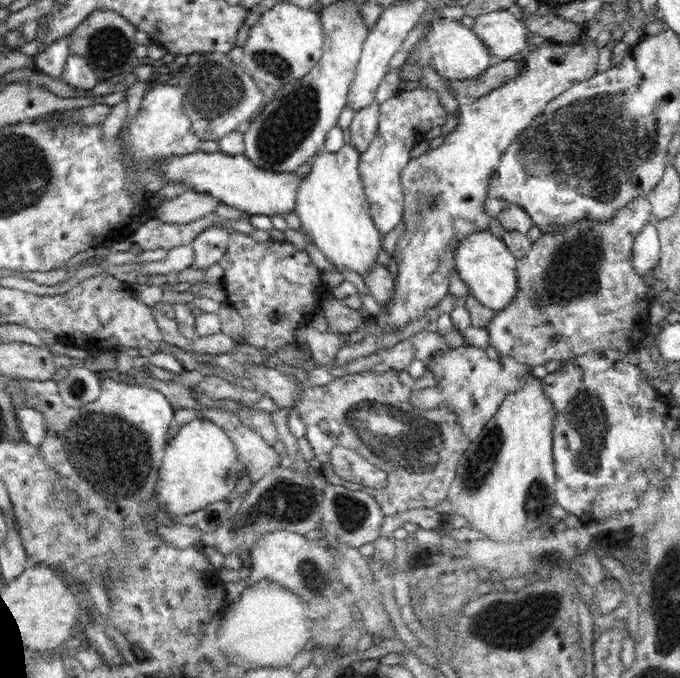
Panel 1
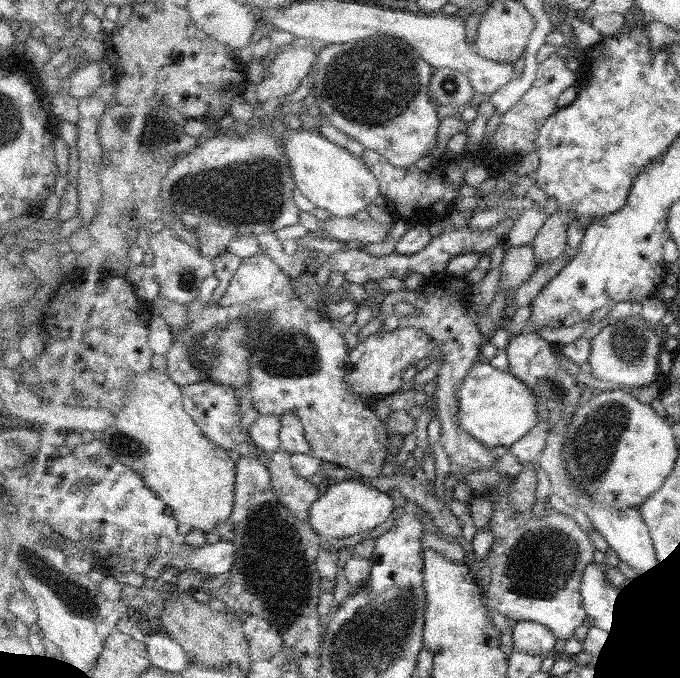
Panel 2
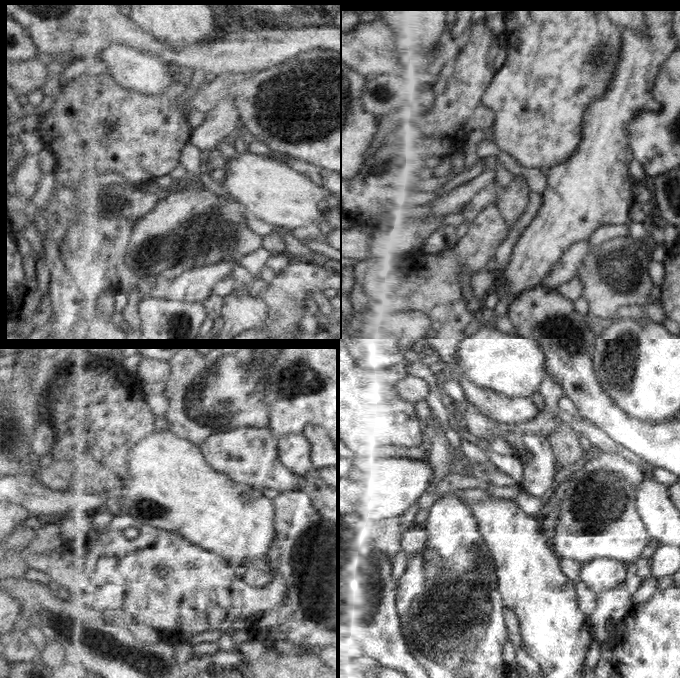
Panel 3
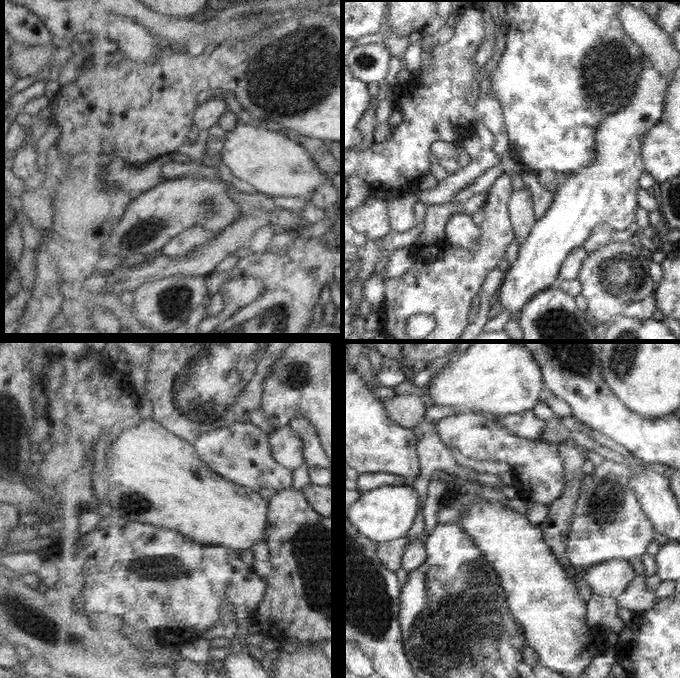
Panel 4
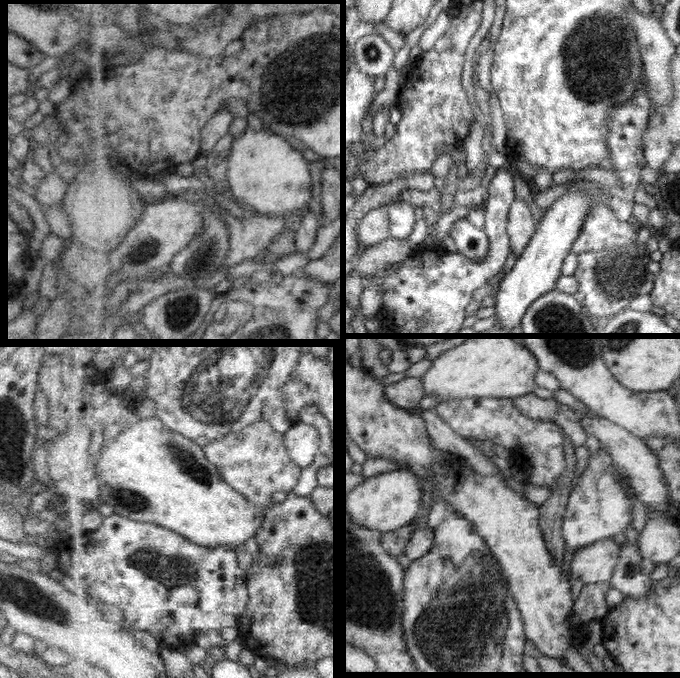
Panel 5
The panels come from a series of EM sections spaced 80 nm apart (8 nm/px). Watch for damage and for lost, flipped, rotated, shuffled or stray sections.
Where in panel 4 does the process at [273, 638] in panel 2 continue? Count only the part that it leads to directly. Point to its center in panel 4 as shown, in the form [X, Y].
[353, 657]

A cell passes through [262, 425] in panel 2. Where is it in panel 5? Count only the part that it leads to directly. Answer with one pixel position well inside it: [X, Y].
[303, 440]

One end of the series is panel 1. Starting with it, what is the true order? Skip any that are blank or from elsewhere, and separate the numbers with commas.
1, 5, 4, 3, 2

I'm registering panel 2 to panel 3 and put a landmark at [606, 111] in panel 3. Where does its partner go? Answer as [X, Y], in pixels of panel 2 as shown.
[661, 187]

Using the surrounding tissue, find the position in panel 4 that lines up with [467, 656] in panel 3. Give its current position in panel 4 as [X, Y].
[472, 670]

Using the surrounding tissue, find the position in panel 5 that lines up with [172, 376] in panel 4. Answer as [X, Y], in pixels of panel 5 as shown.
[179, 382]

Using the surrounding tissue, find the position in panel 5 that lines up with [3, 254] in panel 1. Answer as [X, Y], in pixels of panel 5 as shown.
[519, 34]

